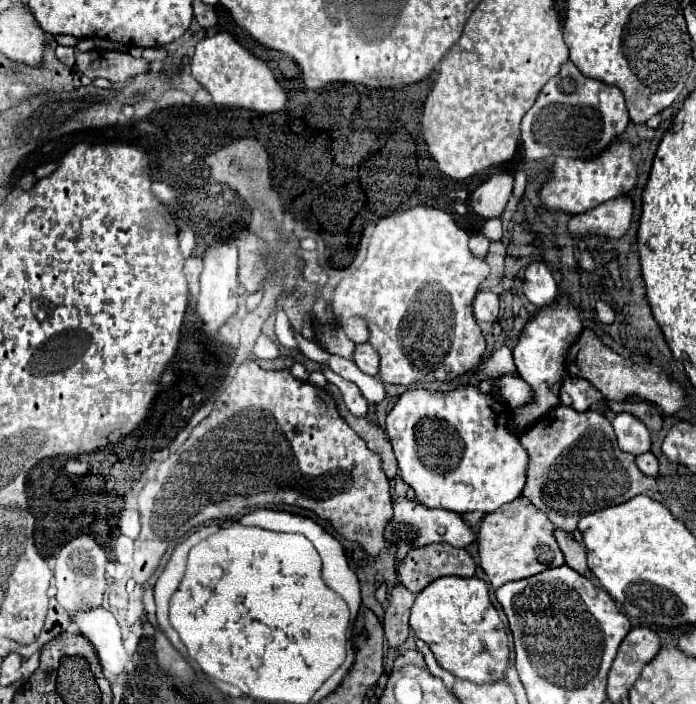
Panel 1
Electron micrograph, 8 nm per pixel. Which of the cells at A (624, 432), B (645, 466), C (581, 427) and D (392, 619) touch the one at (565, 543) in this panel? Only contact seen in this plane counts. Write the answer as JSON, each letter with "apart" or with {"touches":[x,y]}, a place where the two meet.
{"A":"apart","B":"apart","C":{"touches":[563,529]},"D":"apart"}

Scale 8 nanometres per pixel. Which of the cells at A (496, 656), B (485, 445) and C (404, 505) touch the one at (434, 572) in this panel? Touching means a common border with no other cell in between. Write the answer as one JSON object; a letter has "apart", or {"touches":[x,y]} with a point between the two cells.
{"A":{"touches":[445,577]},"B":"apart","C":{"touches":[431,544]}}

